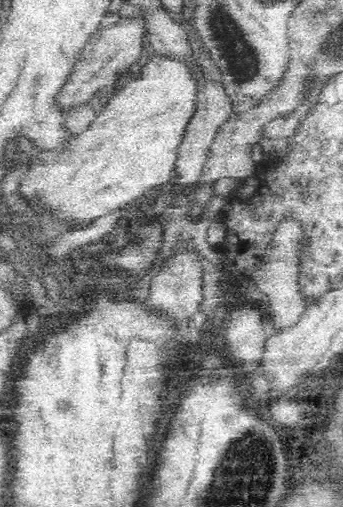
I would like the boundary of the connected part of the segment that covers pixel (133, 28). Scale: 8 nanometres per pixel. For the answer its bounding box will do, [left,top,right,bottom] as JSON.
[54,18,147,114]

